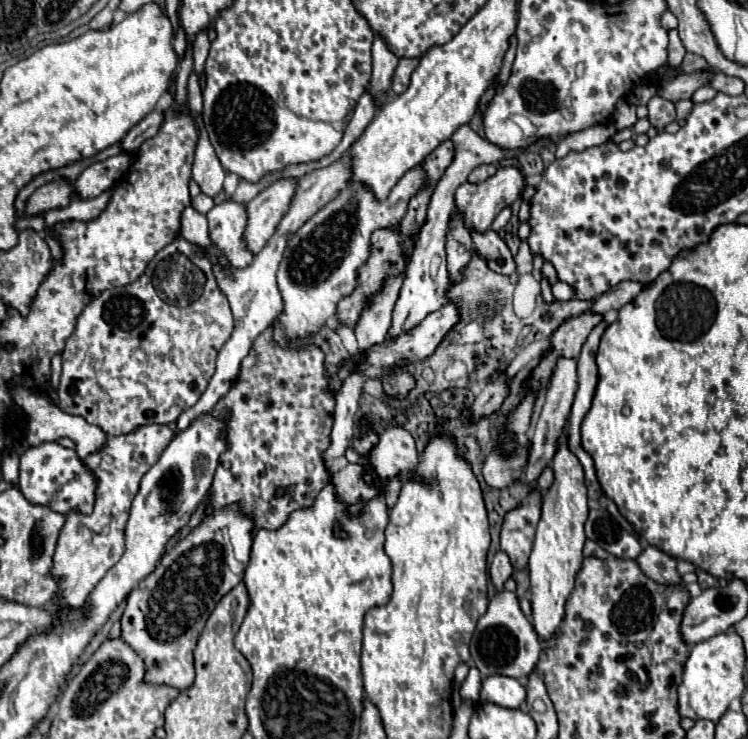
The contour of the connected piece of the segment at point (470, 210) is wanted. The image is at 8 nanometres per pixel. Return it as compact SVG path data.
M498 168L498 174L494 178L488 178L486 182L480 182L480 184L470 184L470 182L460 184L454 192L454 204L456 204L454 208L462 216L466 230L480 232L480 234L488 232L490 224L494 222L494 216L520 196L522 184L524 184L524 178L516 168Z

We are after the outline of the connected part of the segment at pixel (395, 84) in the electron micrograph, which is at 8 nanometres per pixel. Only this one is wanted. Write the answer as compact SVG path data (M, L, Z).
M402 58L400 60L400 64L398 64L398 68L396 68L396 74L394 74L394 78L392 78L392 90L394 92L402 92L406 86L406 82L408 82L408 78L410 78L410 74L412 74L412 70L418 66L418 60L416 58Z

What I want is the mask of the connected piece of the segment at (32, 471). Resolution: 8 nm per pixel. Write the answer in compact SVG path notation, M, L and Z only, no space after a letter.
M42 442L38 446L28 448L20 456L20 480L18 488L24 498L34 506L46 506L58 514L80 512L88 516L94 510L98 478L94 472L78 458L76 450L64 448L58 442Z

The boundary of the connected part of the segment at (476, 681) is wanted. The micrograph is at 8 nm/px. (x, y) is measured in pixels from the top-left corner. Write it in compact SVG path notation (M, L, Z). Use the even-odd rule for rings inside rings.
M472 664L470 670L468 670L468 676L462 684L462 690L460 690L460 696L462 698L474 698L474 702L480 700L480 688L482 688L482 674L480 670Z

